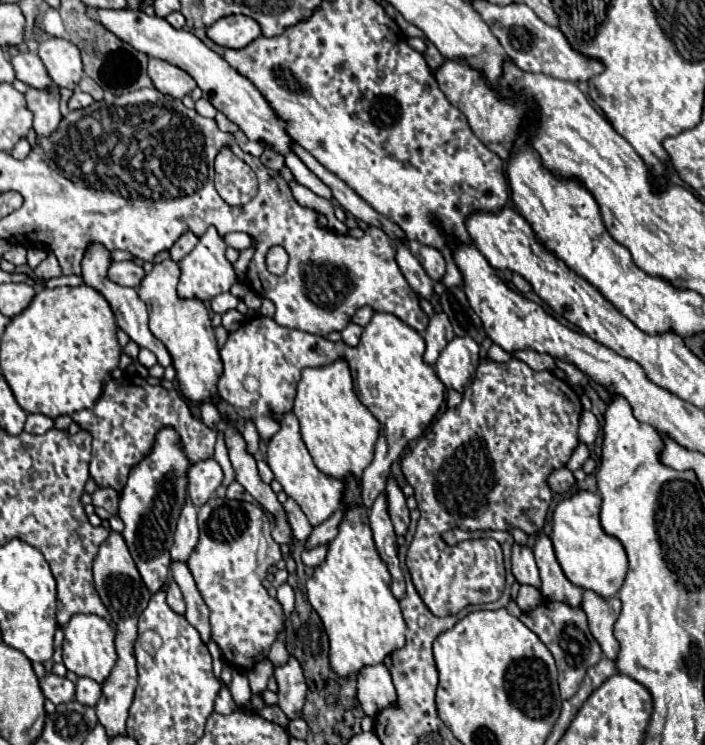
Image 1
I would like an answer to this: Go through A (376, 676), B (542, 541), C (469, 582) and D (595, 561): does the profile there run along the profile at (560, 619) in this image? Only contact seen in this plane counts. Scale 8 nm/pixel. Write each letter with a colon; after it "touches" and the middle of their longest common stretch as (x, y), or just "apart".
A: apart
B: touches (562, 601)
C: apart
D: apart

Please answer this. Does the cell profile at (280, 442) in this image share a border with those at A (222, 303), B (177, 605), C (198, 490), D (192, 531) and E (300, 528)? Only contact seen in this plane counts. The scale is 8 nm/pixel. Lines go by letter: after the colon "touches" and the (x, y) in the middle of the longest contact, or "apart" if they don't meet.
A: apart
B: apart
C: apart
D: apart
E: touches (301, 510)

